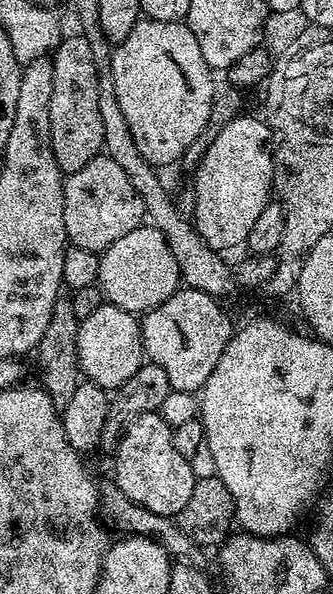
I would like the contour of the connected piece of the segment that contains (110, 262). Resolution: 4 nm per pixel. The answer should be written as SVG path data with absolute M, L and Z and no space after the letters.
M142 223L130 235L122 235L99 254L100 266L96 284L109 305L122 307L128 313L143 315L148 310L158 307L176 290L181 288L182 282L178 263L174 263L174 255L170 255L170 247L162 235L150 223Z

